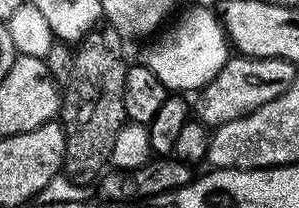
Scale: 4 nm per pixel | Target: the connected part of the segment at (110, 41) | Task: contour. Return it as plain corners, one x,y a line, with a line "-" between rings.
100,26
92,30
85,39
80,40
73,52
70,61
73,66
73,78
69,88
71,93
66,93
65,103
61,108
61,123
65,130
65,158
63,159
62,175
70,180
76,180
81,185
87,186
108,167
113,142
117,142
117,134
125,126
127,115
123,105
122,90
125,86
125,74
129,67
128,61
123,61
124,37
119,35
117,29
110,26

